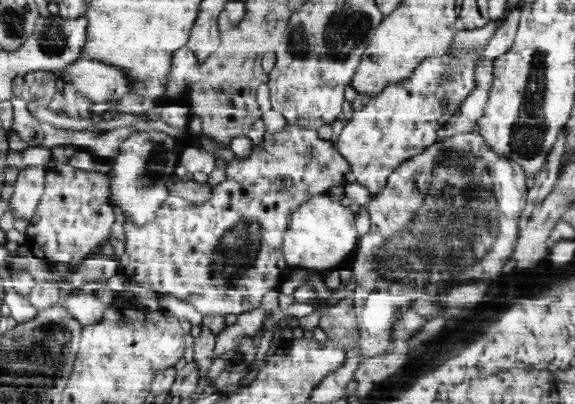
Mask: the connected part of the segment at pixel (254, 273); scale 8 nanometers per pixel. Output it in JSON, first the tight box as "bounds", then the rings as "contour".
{"bounds":[120,124,354,316],"contour":[[[284,124],[278,131],[267,131],[264,134],[261,142],[258,142],[253,146],[252,153],[247,158],[233,158],[224,167],[224,173],[226,173],[226,179],[217,185],[210,186],[210,195],[208,199],[204,201],[192,201],[188,197],[180,197],[175,195],[172,191],[166,190],[164,197],[161,199],[159,206],[153,211],[152,221],[146,223],[137,223],[128,210],[124,208],[120,211],[120,215],[124,217],[122,221],[122,231],[124,231],[124,241],[126,251],[122,253],[120,261],[124,265],[122,269],[123,275],[126,275],[133,283],[138,281],[142,285],[148,285],[148,287],[154,287],[154,289],[160,289],[164,293],[168,293],[181,299],[186,303],[189,303],[205,316],[226,316],[229,313],[233,313],[239,316],[242,313],[254,311],[254,309],[260,308],[260,301],[262,297],[271,290],[281,289],[283,287],[283,279],[287,275],[283,269],[280,269],[278,261],[285,257],[284,254],[284,239],[286,231],[291,221],[291,213],[303,202],[307,197],[312,194],[327,192],[331,187],[340,187],[348,183],[348,177],[354,174],[354,168],[352,168],[352,162],[348,161],[338,146],[334,145],[331,140],[322,138],[320,132],[317,129],[305,128],[296,124]]]}

